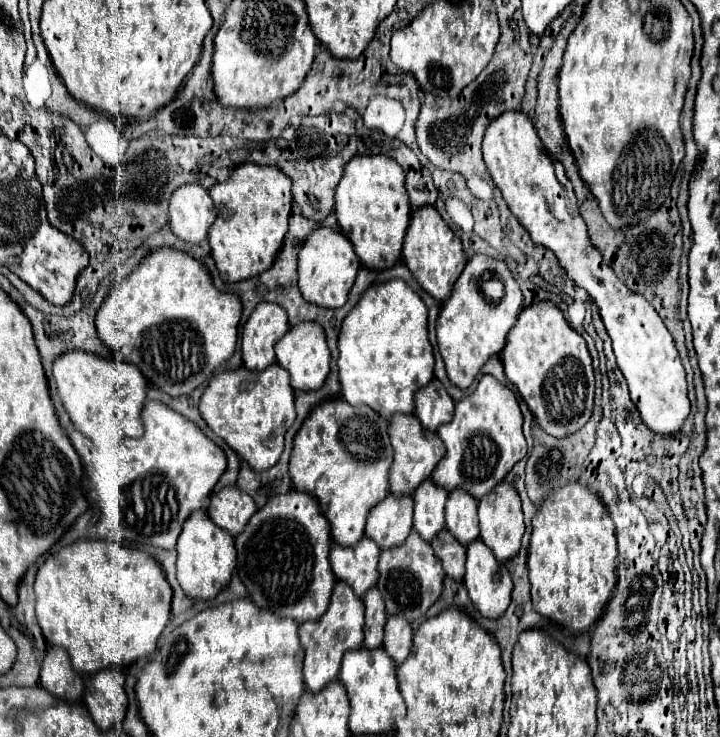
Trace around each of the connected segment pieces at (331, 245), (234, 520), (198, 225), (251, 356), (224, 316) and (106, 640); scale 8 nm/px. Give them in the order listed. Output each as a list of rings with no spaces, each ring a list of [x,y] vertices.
[[[318,227],[310,237],[306,237],[300,255],[298,255],[298,287],[306,301],[316,303],[320,307],[338,309],[346,303],[348,291],[354,285],[356,273],[360,267],[360,259],[354,253],[350,239],[340,229]]]
[[[224,487],[210,497],[206,511],[220,529],[228,531],[234,537],[242,533],[248,519],[256,513],[256,503],[246,491],[238,487]]]
[[[196,183],[178,187],[170,197],[170,229],[176,237],[202,243],[208,235],[208,227],[216,219],[214,203],[206,189]]]
[[[258,303],[242,329],[242,361],[250,371],[262,371],[276,361],[274,343],[288,331],[288,317],[280,305]]]
[[[160,247],[160,249],[152,251],[150,255],[146,255],[146,257],[140,261],[140,265],[138,265],[130,275],[126,275],[124,279],[120,279],[120,281],[116,281],[116,283],[110,285],[108,295],[106,295],[106,301],[102,303],[102,307],[100,307],[98,313],[96,313],[96,329],[98,329],[98,337],[100,337],[112,351],[120,353],[120,355],[124,357],[124,361],[128,361],[128,363],[132,363],[132,365],[138,365],[138,369],[142,371],[142,375],[146,377],[146,381],[148,381],[150,385],[156,385],[160,391],[168,393],[170,397],[180,397],[180,395],[190,395],[220,363],[224,363],[226,359],[232,357],[232,353],[234,353],[234,349],[236,349],[236,341],[238,341],[238,321],[240,321],[240,315],[242,315],[242,303],[240,303],[238,295],[218,291],[218,289],[214,287],[210,275],[208,275],[208,271],[206,271],[206,267],[204,267],[198,259],[194,259],[192,255],[188,255],[188,253],[180,251],[180,249]]]
[[[78,539],[50,555],[38,569],[34,591],[36,617],[42,635],[50,645],[58,645],[68,651],[74,671],[78,673],[96,673],[110,665],[130,665],[136,659],[150,655],[170,619],[172,589],[162,567],[144,551],[120,547],[104,539]]]

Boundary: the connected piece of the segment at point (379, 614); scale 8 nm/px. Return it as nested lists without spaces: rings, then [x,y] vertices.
[[[370,589],[366,597],[362,597],[364,607],[366,607],[366,623],[364,623],[364,647],[366,649],[376,649],[382,647],[382,637],[384,637],[384,623],[386,623],[386,609],[382,595],[378,589]]]

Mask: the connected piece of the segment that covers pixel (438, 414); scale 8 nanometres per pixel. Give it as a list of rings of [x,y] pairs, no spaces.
[[[434,377],[426,389],[418,391],[414,415],[428,431],[436,431],[442,423],[448,423],[454,413],[454,401],[446,393],[444,385]]]

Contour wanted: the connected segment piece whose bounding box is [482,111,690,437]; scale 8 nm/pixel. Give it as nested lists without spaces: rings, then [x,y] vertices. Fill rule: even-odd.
[[[506,111],[506,113],[494,117],[490,121],[490,125],[486,127],[486,135],[482,141],[482,153],[484,153],[484,163],[488,167],[488,173],[494,181],[494,185],[502,191],[502,197],[508,203],[514,217],[518,219],[518,223],[522,227],[526,227],[526,231],[530,233],[534,243],[550,249],[558,257],[558,261],[566,269],[568,277],[572,281],[576,281],[582,289],[586,289],[588,295],[592,297],[592,301],[598,305],[600,317],[602,317],[606,331],[612,339],[618,367],[620,367],[622,375],[626,377],[626,383],[630,389],[630,399],[638,407],[642,423],[654,435],[660,435],[660,437],[678,435],[686,423],[686,417],[690,415],[690,399],[688,399],[686,373],[684,373],[684,367],[680,363],[680,355],[674,347],[674,339],[672,339],[670,331],[666,329],[666,325],[662,323],[656,309],[644,297],[632,293],[626,285],[622,285],[622,281],[614,275],[610,265],[606,265],[602,261],[600,251],[590,243],[588,233],[586,233],[586,225],[578,213],[578,201],[576,201],[572,183],[564,175],[562,165],[554,157],[550,157],[550,153],[546,153],[546,147],[542,145],[540,137],[538,137],[532,121],[526,117],[526,113]]]

